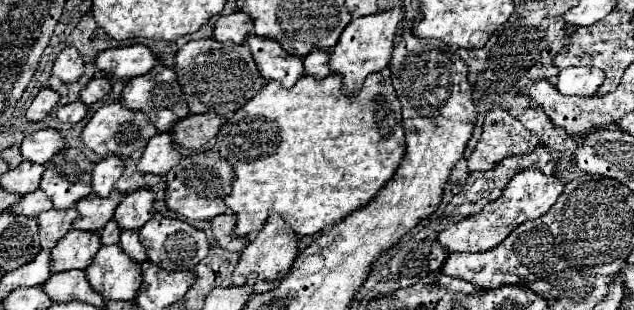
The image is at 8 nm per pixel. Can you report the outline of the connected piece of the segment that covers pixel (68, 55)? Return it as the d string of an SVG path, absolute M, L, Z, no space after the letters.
M67 47L57 55L53 63L53 75L63 83L73 83L83 75L83 59L75 47Z

